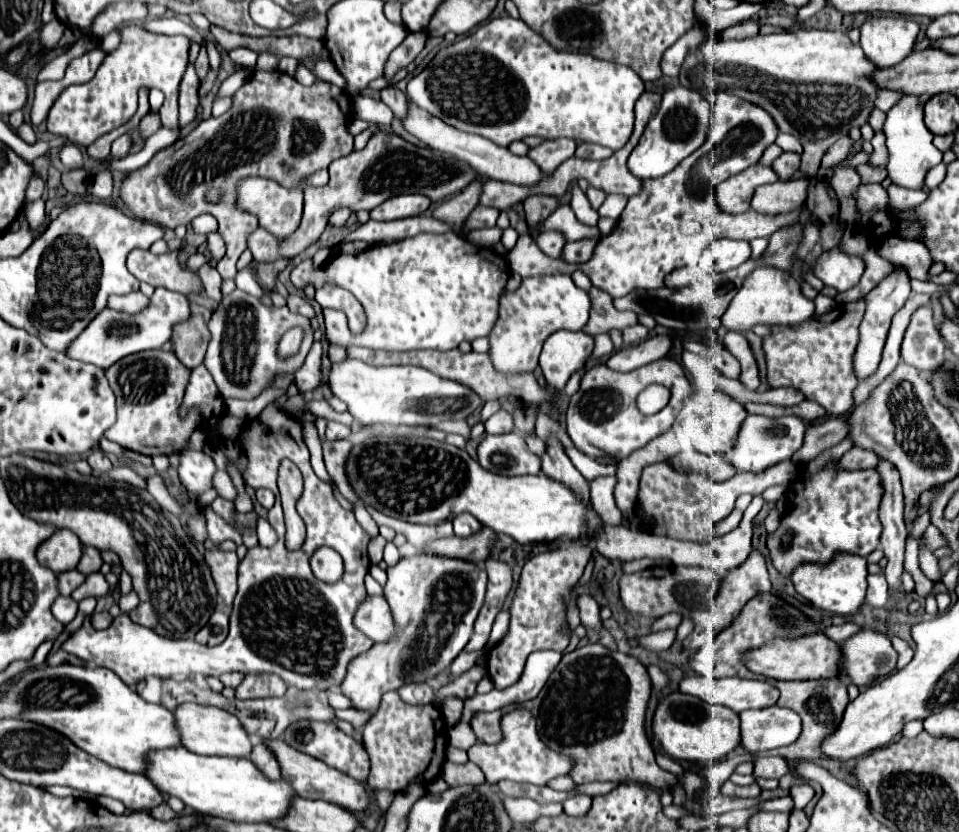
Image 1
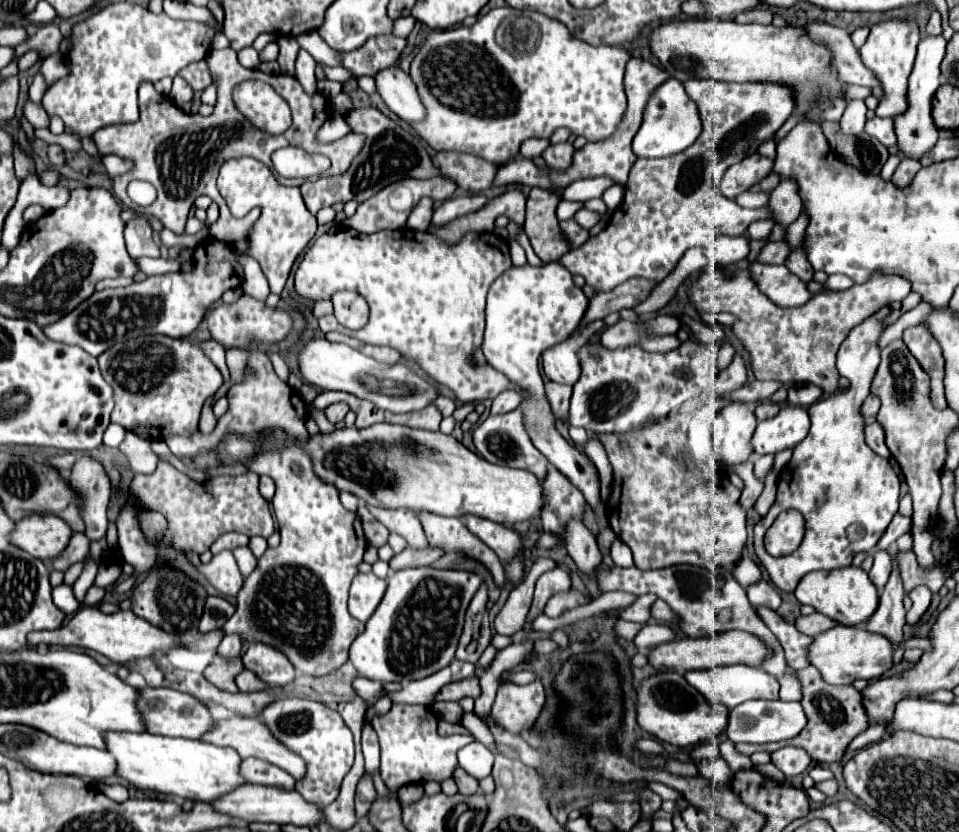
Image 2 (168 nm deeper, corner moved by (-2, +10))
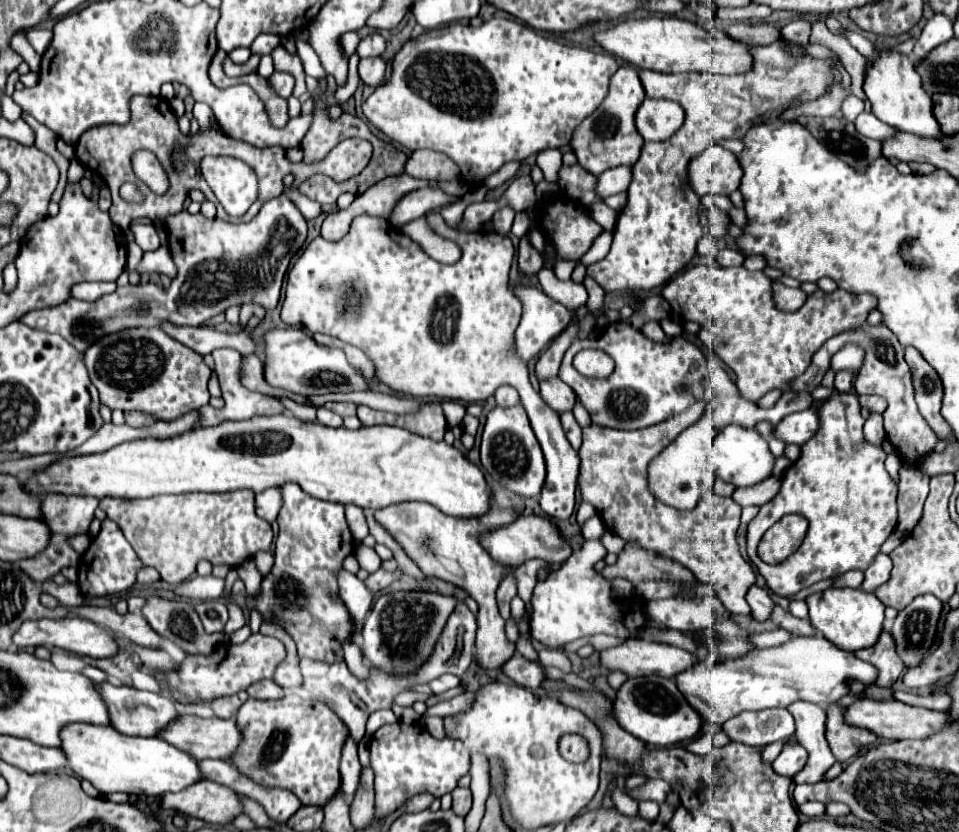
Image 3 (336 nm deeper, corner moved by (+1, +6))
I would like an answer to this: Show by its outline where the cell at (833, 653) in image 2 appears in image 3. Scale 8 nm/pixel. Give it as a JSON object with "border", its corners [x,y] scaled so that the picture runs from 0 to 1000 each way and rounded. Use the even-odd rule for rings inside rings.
{"border":[[[858,763],[827,766],[819,775],[806,780],[789,780],[783,790],[756,792],[748,799],[731,794],[721,804],[708,809],[704,821],[716,838],[718,847],[731,857],[733,864],[754,871],[758,864],[773,855],[796,855],[806,850],[823,850],[827,843],[837,840],[854,847],[875,843],[885,833],[887,819],[910,823],[914,816],[912,799],[898,794],[889,782],[875,780]]]}

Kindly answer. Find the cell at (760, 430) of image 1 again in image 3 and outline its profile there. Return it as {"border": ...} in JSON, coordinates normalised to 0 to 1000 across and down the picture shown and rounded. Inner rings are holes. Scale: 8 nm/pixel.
{"border":[[[842,492],[842,494],[833,494],[833,496],[825,496],[821,499],[808,516],[806,516],[806,525],[816,530],[819,535],[829,532],[829,535],[837,535],[839,530],[844,530],[850,518],[854,516],[854,504],[850,499],[850,492]]]}

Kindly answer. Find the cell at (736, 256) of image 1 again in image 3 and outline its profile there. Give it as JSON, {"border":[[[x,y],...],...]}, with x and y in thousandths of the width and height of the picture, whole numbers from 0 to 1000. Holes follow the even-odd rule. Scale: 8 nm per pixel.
{"border":[[[750,299],[746,314],[748,314],[748,319],[752,319],[752,321],[771,321],[771,319],[775,319],[777,309],[775,309],[775,304],[771,304],[769,299]]]}

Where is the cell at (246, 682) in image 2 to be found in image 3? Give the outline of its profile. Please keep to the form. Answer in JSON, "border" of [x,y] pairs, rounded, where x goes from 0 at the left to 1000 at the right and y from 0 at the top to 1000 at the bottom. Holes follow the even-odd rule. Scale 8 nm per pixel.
{"border":[[[283,816],[268,819],[266,823],[262,823],[258,828],[258,833],[264,840],[293,840],[295,838],[295,828],[291,823],[287,823],[287,819],[283,819]]]}

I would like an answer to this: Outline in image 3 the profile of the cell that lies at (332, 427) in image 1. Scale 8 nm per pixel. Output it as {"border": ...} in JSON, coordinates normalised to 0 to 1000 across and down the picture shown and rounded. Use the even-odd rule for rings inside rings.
{"border":[[[341,484],[339,492],[356,499],[356,501],[364,501],[364,499],[370,499],[372,487],[368,487],[368,484]]]}

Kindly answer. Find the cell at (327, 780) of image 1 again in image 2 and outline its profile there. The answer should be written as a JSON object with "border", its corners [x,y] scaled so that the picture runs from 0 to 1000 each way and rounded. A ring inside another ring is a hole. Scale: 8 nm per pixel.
{"border":[[[242,862],[242,864],[227,864],[223,867],[223,876],[219,876],[219,881],[215,883],[215,893],[227,895],[227,898],[242,898],[252,912],[257,910],[269,910],[273,915],[286,917],[292,924],[300,927],[302,931],[307,931],[309,936],[315,934],[319,929],[319,919],[317,915],[307,907],[304,903],[300,903],[294,893],[290,893],[284,881],[279,879],[279,874],[269,864],[269,862]]]}

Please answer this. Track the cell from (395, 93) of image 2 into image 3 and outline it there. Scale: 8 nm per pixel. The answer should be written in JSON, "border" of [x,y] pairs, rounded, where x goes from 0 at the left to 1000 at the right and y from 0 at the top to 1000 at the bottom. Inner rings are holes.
{"border":[[[385,69],[385,71],[376,71],[374,73],[374,93],[381,102],[387,102],[387,105],[397,105],[404,100],[404,78],[397,69]]]}

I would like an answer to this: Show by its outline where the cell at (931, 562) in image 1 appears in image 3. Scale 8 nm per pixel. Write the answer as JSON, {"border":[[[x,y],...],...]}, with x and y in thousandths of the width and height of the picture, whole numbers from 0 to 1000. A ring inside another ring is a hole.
{"border":[[[902,388],[896,395],[877,400],[873,405],[869,405],[867,410],[862,410],[862,415],[858,415],[858,419],[854,419],[854,424],[850,424],[846,441],[833,456],[825,458],[825,468],[848,470],[850,465],[854,465],[856,456],[858,456],[858,451],[864,441],[864,431],[885,410],[898,410],[898,415],[904,424],[902,436],[900,436],[900,441],[894,451],[894,472],[896,475],[919,475],[919,477],[925,480],[925,492],[921,496],[925,528],[937,542],[937,549],[944,559],[956,561],[962,549],[973,544],[979,528],[973,520],[973,516],[967,511],[967,506],[962,506],[962,499],[956,494],[956,487],[954,487],[954,480],[952,480],[954,468],[952,468],[952,460],[950,460],[950,444],[948,444],[948,439],[942,429],[942,415],[929,400],[929,395],[925,395],[923,391],[910,393],[910,391]]]}

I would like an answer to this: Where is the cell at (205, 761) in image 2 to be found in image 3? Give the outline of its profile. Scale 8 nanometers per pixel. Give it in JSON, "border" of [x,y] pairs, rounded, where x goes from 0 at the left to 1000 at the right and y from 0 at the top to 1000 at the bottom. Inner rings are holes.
{"border":[[[74,871],[74,876],[66,876],[64,900],[70,905],[72,927],[95,939],[107,956],[120,951],[139,956],[185,953],[214,936],[208,924],[208,915],[199,905],[185,900],[166,886],[135,886],[118,874]]]}

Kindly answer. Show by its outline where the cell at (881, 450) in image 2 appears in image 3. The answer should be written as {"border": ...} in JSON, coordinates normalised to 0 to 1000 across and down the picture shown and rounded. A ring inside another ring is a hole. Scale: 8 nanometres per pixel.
{"border":[[[908,496],[908,501],[902,506],[902,528],[912,537],[921,537],[923,516],[921,516],[921,501],[919,499]]]}

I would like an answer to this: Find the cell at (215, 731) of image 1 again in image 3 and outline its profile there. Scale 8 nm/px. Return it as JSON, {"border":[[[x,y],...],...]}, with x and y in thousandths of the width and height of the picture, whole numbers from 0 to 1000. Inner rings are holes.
{"border":[[[116,821],[103,823],[103,831],[107,833],[107,840],[112,843],[112,850],[116,857],[116,871],[128,883],[164,886],[170,876],[174,876],[187,862],[185,845],[166,833],[145,831],[141,826],[118,826]]]}

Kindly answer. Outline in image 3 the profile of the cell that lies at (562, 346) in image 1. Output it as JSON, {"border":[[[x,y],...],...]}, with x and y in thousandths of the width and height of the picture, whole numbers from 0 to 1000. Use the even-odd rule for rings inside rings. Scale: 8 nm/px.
{"border":[[[581,451],[566,456],[562,472],[566,472],[566,480],[570,482],[570,487],[575,487],[575,492],[579,492],[581,496],[595,494],[600,487],[600,470]]]}

